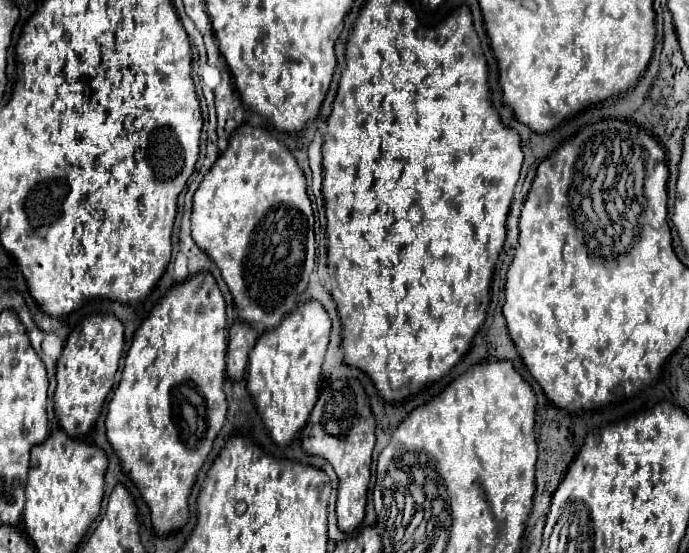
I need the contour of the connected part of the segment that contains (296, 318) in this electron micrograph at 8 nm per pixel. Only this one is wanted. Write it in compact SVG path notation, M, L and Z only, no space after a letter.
M310 299L282 323L256 341L248 363L248 391L258 405L262 421L270 437L278 445L286 445L306 425L306 419L318 399L320 369L330 341L332 323L320 301Z

